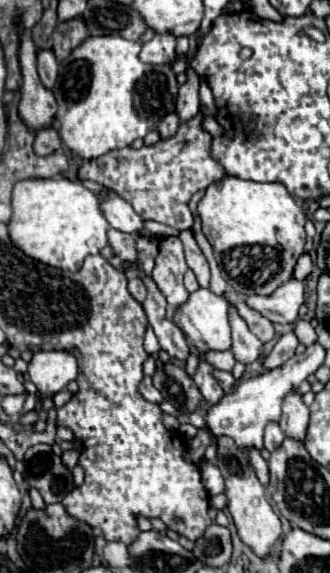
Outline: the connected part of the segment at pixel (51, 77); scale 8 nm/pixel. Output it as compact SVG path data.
M40 51L38 53L38 75L46 89L54 87L56 75L58 75L58 63L54 59L52 51Z

